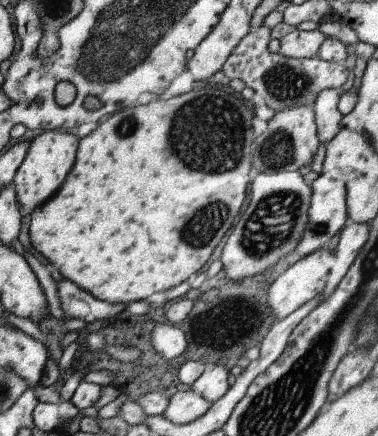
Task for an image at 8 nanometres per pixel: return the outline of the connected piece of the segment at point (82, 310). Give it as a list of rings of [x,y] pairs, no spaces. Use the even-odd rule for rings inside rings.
[[[59,280],[55,286],[57,286],[57,296],[61,303],[61,312],[66,319],[79,318],[85,322],[93,322],[93,320],[111,318],[125,311],[128,305],[127,303],[111,304],[105,300],[97,300],[69,280]]]

